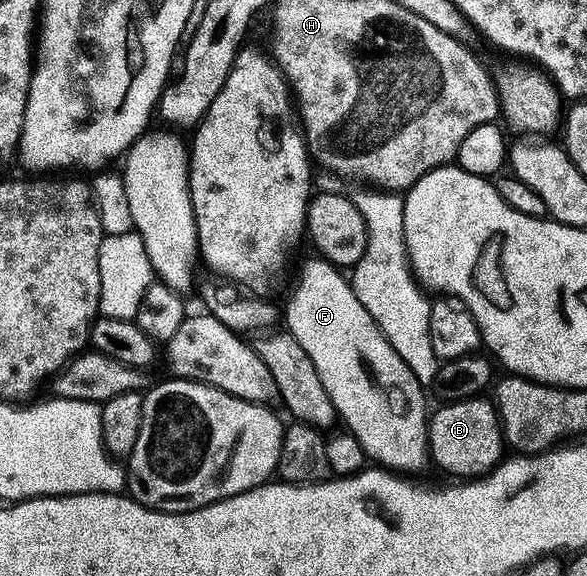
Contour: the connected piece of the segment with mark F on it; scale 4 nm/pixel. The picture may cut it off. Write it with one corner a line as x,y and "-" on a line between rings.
324,259
316,260
307,262
305,270
302,271
301,282
298,283
297,290
294,291
293,298
289,301
289,306
283,309
284,324
286,321
289,324
286,325
288,332
292,333
295,339
299,339
299,347
303,347
303,351
307,351
307,355
311,355
311,363
315,363
315,371
319,371
319,379
323,379
323,387
327,387
327,395
331,395
331,403
335,403
338,418
343,422
343,425
345,421
344,428
352,433
355,439
359,439
359,443
363,443
366,458
370,462
376,463
378,466
398,475
417,475
413,473
421,473
425,468
430,468
431,465
429,455
431,409
425,406
426,386
421,385
419,379
415,379
411,367
407,367
407,363
403,363
403,359
399,359
395,347
391,347
391,343
385,338
383,331
375,323
375,319
371,319
367,307
363,307
363,303
359,303
359,299
355,295
352,284
347,280
346,274
342,270
335,268
329,261

